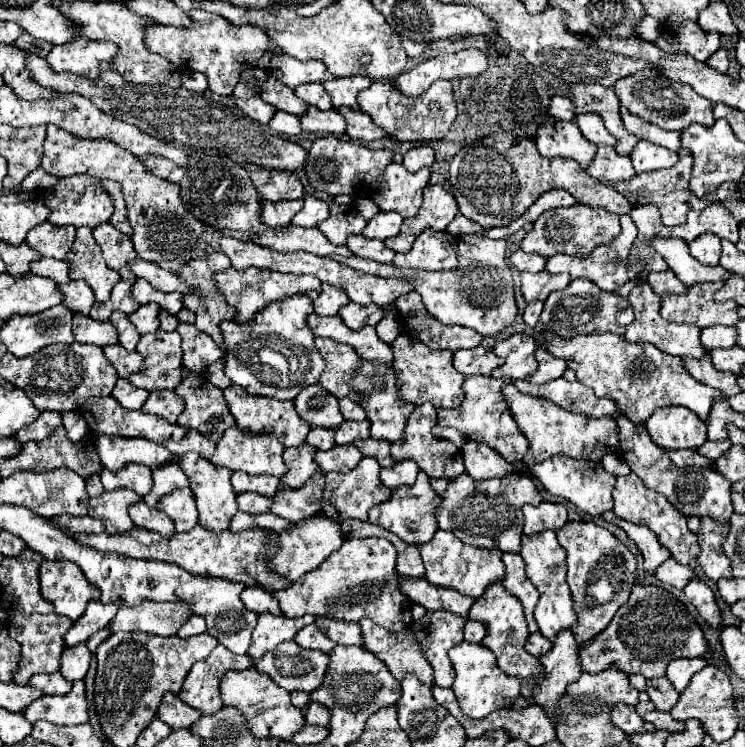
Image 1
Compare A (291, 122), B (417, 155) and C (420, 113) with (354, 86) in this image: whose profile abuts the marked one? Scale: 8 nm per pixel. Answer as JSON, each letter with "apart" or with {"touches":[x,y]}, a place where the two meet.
{"A":"apart","B":"apart","C":{"touches":[360,93]}}

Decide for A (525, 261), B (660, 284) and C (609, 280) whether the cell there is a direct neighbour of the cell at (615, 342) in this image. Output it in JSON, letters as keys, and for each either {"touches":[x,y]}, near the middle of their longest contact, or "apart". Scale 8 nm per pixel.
{"A":"apart","B":"apart","C":"apart"}

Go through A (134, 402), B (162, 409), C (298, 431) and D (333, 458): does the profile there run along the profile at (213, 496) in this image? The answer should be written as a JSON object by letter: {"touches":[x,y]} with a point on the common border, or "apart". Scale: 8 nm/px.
{"A":"apart","B":"apart","C":"apart","D":"apart"}

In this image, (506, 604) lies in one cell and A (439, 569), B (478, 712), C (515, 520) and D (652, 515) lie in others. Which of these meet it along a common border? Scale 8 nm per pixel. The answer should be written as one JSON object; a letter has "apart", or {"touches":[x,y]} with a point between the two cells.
{"A":{"touches":[486,588]},"B":{"touches":[497,664]},"C":"apart","D":"apart"}

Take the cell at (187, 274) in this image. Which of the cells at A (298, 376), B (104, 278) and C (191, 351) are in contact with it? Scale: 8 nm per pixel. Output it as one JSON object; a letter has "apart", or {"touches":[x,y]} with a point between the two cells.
{"A":{"touches":[221,332]},"B":"apart","C":{"touches":[209,335]}}

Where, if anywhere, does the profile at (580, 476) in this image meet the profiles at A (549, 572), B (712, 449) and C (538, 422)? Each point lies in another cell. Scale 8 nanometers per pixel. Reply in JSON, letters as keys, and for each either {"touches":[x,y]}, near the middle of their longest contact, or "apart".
{"A":"apart","B":"apart","C":{"touches":[566,456]}}

